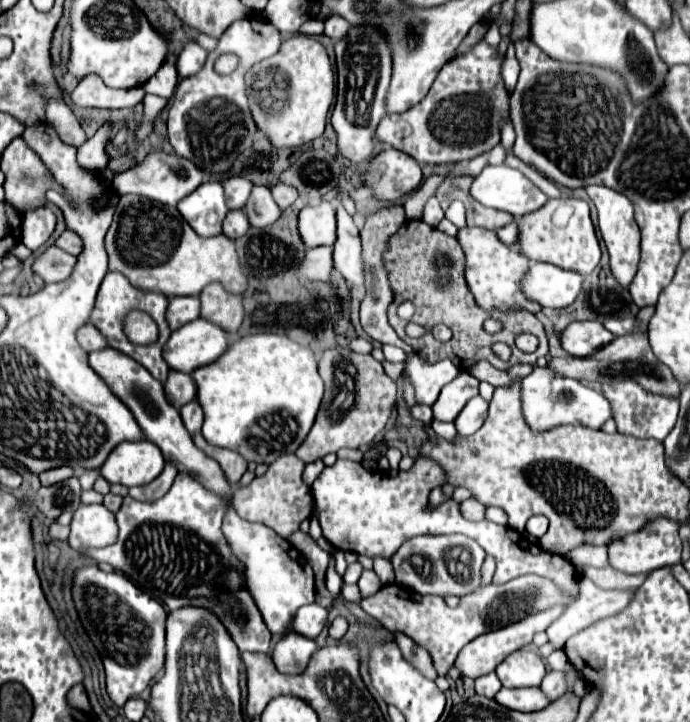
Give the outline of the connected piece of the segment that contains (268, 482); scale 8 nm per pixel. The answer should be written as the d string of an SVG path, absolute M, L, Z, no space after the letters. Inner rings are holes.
M293 453L279 457L273 461L265 475L255 477L247 487L241 487L233 493L233 507L239 517L255 523L263 523L271 527L281 537L289 537L299 529L299 523L311 515L313 509L313 493L301 479L305 463L297 459Z

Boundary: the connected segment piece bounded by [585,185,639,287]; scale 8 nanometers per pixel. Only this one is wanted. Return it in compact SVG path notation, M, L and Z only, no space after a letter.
M589 185L587 195L591 197L591 201L595 203L597 211L599 211L599 221L601 221L601 237L607 245L609 257L611 257L611 271L617 277L617 281L621 281L621 285L629 287L629 283L635 277L637 271L637 263L639 263L639 227L635 223L635 215L633 215L633 205L631 201L609 189L609 187L601 187L601 185Z

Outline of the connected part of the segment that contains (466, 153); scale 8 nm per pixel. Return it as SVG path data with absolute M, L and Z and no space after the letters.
M485 39L473 45L465 55L449 61L437 75L427 97L405 113L383 117L377 137L411 155L421 165L469 161L491 151L501 139L501 125L509 119L509 93L501 77L505 55Z

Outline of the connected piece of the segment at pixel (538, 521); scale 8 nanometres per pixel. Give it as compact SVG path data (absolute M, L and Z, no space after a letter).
M535 515L535 517L531 517L527 521L527 533L529 535L533 535L533 537L539 539L545 531L547 531L547 519L545 519L545 515Z

